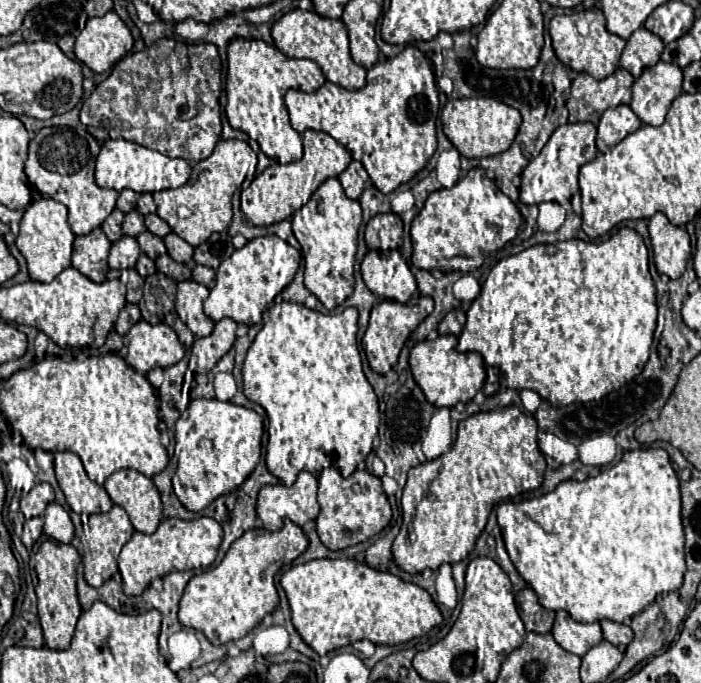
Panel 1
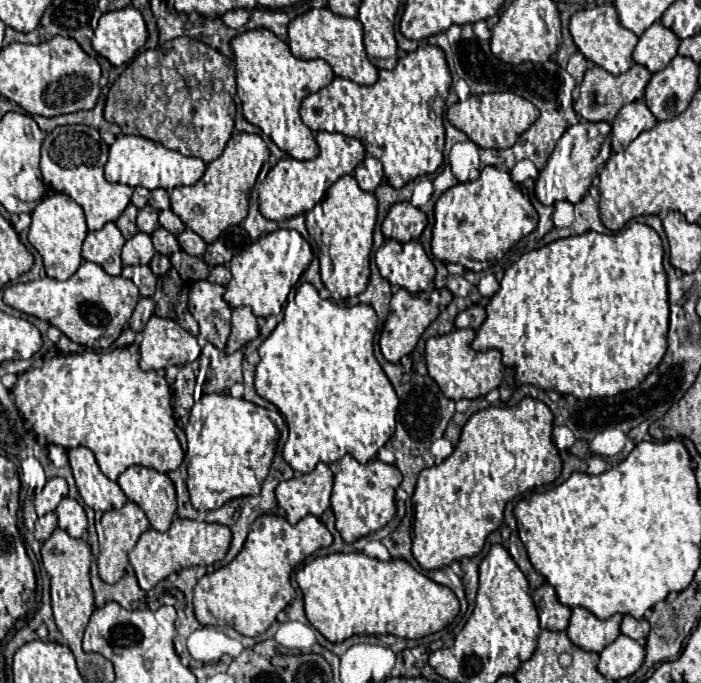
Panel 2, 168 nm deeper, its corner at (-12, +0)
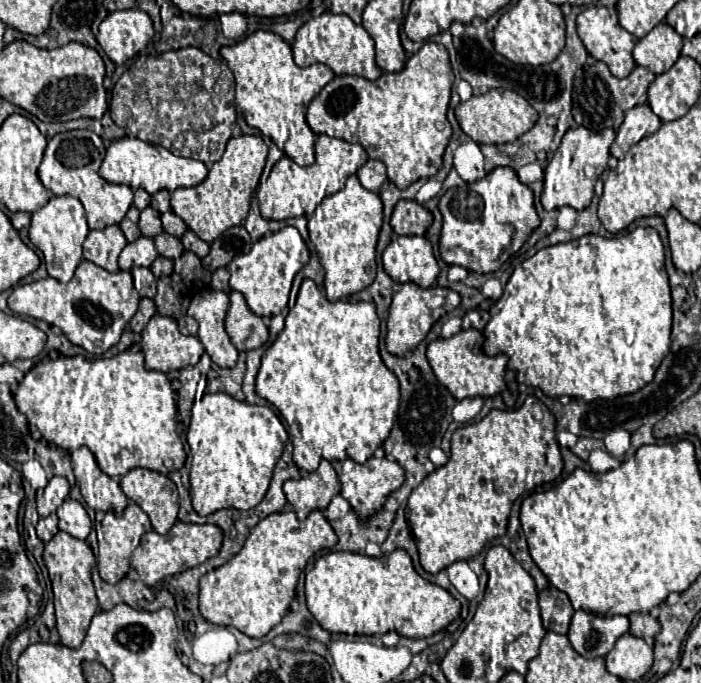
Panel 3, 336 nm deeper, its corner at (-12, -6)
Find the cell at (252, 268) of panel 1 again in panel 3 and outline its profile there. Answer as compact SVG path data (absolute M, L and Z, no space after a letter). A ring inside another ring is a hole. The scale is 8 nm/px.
M286 226L278 232L272 232L260 238L248 254L236 256L226 268L230 268L230 288L244 294L248 308L256 316L276 316L288 304L288 294L292 288L294 276L308 262L308 246L304 244L300 232L294 226Z

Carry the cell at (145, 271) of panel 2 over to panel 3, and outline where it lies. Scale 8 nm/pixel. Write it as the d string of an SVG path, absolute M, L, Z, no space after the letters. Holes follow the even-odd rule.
M132 268L133 284L142 298L154 298L156 296L156 278L150 272L150 268Z

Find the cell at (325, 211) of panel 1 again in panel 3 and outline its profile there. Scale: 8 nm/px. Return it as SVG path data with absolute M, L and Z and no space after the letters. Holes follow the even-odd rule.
M350 176L342 190L326 196L308 220L310 240L318 252L320 264L326 272L324 292L330 302L352 296L372 284L376 278L376 242L382 226L380 196L368 192L356 176Z

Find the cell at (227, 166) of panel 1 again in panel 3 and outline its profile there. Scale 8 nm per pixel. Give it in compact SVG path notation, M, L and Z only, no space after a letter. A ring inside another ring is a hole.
M242 134L238 138L232 138L226 146L224 156L210 168L202 184L194 188L178 188L172 194L172 200L170 200L172 212L178 214L186 222L186 226L192 232L196 232L196 236L212 244L224 230L238 226L242 224L242 220L246 220L252 194L264 170L266 156L268 156L268 146L264 144L262 136Z

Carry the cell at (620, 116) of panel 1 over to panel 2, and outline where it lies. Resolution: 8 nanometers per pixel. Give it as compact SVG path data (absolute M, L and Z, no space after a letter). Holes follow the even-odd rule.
M636 100L632 104L626 104L611 124L612 150L614 152L625 150L640 132L650 130L656 122L658 122L656 116L648 110L644 100Z

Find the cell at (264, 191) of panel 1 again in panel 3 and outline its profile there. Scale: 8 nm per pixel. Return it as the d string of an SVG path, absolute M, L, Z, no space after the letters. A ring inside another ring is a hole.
M326 134L318 136L315 144L315 162L312 166L298 166L290 158L282 158L274 164L268 180L258 186L258 206L266 220L288 220L296 216L310 218L316 206L330 194L338 192L346 178L356 174L356 170L368 160L366 150L360 144L350 144L340 138L330 138Z

